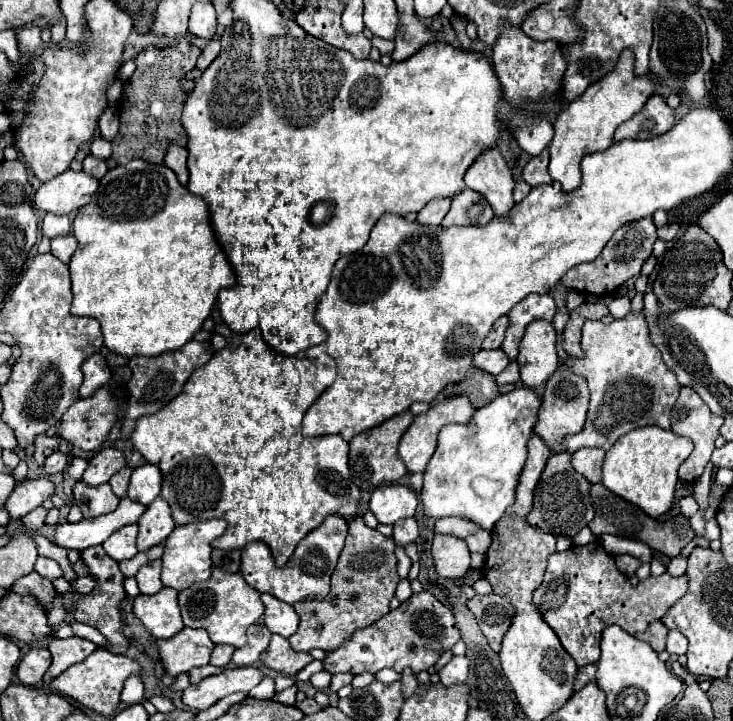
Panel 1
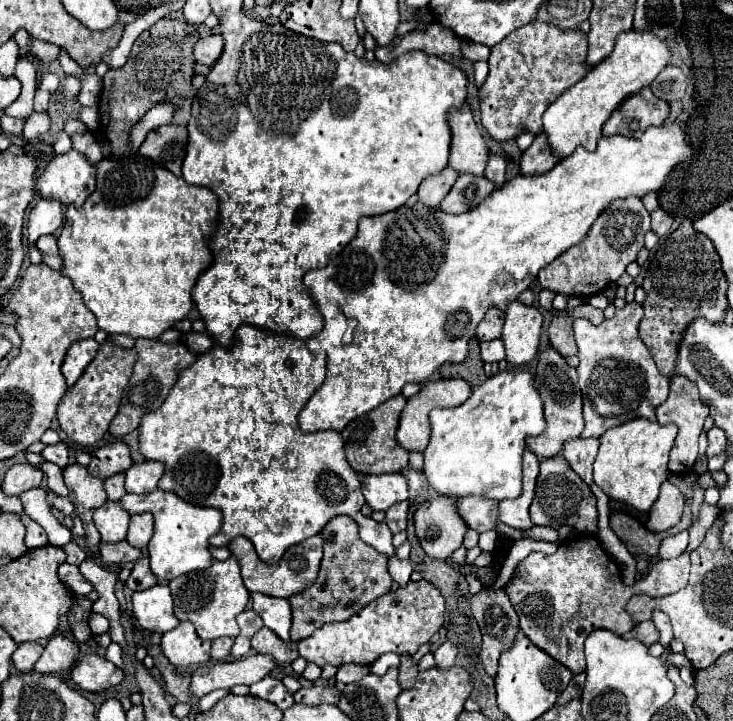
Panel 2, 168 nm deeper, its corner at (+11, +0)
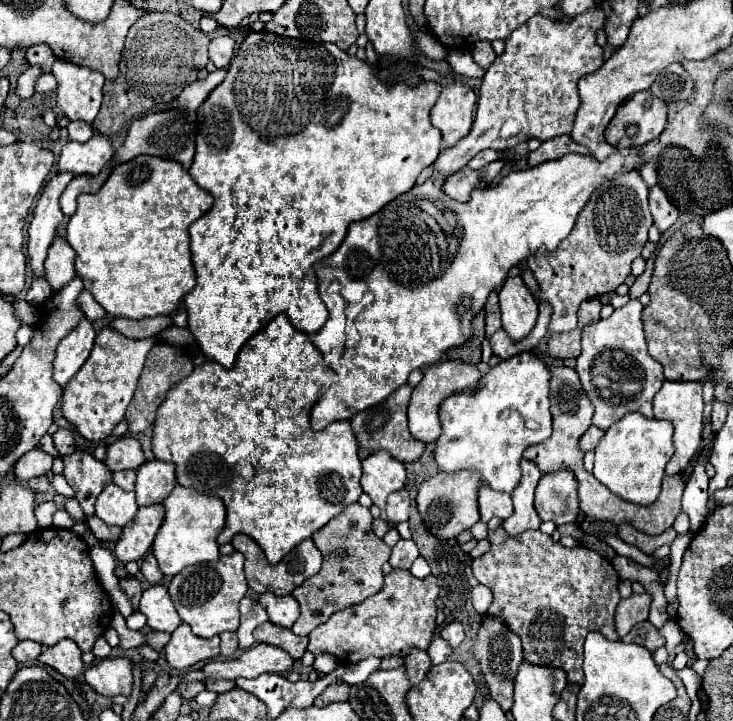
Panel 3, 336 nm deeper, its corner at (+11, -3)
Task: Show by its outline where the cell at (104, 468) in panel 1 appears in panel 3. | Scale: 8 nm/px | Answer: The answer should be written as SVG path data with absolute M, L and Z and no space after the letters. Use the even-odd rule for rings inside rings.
M121 437L115 443L107 447L107 459L105 465L111 471L121 471L121 469L139 469L139 465L145 463L145 455L141 449L141 443L135 437Z

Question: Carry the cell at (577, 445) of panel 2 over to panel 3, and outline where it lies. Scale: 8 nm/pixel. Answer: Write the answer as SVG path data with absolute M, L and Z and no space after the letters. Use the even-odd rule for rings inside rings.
M591 425L587 431L585 431L585 435L581 437L581 449L583 451L591 451L591 449L595 449L595 445L599 443L599 439L603 437L603 429L597 429L597 425Z

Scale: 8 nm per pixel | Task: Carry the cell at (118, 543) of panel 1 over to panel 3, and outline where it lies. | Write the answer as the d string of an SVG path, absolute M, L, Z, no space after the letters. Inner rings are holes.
M113 481L105 485L95 503L95 515L107 525L117 527L127 525L135 517L137 509L139 505L135 503L135 491L123 491L119 485L113 485Z

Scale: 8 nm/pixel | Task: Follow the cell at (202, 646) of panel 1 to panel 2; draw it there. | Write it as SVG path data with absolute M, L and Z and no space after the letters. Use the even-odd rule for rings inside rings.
M181 622L177 628L163 634L161 650L173 666L189 668L209 660L211 642L201 640L191 622Z

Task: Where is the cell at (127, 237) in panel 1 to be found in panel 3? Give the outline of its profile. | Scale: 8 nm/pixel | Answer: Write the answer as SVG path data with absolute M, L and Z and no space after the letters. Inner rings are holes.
M139 155L113 167L101 189L97 193L79 195L77 203L77 211L67 223L67 241L77 251L75 271L83 277L85 289L91 291L103 309L113 317L129 319L169 315L177 309L183 295L195 287L189 225L211 209L213 195L201 189L181 163L153 155Z

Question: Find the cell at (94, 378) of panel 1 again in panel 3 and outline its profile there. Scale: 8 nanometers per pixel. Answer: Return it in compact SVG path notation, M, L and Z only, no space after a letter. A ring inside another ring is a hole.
M87 317L81 319L81 325L71 329L55 351L55 381L65 387L67 381L81 369L87 361L95 341L95 329Z

